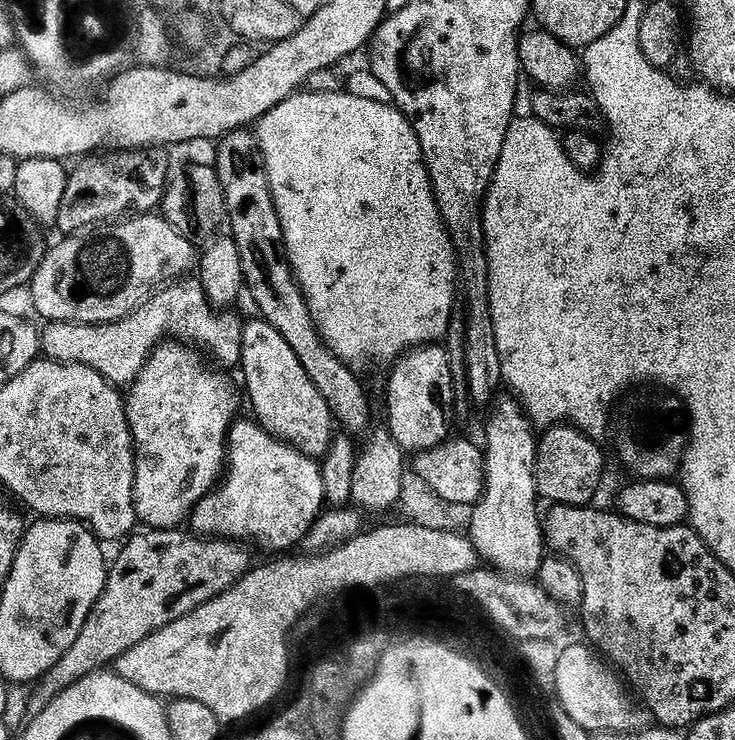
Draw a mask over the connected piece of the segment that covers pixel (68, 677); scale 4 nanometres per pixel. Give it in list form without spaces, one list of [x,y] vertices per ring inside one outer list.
[[[148,530],[145,531],[145,536],[133,535],[123,545],[124,553],[111,565],[106,590],[96,606],[94,615],[89,618],[87,626],[82,630],[78,642],[74,642],[74,646],[70,646],[70,650],[60,659],[55,668],[50,669],[44,679],[35,685],[36,697],[28,704],[33,717],[40,716],[42,710],[46,710],[46,706],[55,696],[60,696],[67,688],[73,688],[82,678],[115,665],[116,659],[126,654],[126,650],[138,646],[138,642],[150,638],[154,633],[170,626],[183,616],[197,612],[199,608],[206,606],[208,602],[218,598],[224,592],[229,592],[253,570],[252,556],[244,549],[247,547],[243,543],[219,538],[201,538],[199,535],[191,536],[184,531]]]

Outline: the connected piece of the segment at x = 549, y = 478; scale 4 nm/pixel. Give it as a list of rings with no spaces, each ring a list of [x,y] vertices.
[[[562,423],[547,429],[548,432],[539,437],[538,457],[536,459],[536,491],[541,497],[549,501],[549,505],[571,504],[573,506],[588,506],[593,503],[596,491],[600,488],[600,479],[604,476],[604,452],[601,445],[581,432],[579,428]]]

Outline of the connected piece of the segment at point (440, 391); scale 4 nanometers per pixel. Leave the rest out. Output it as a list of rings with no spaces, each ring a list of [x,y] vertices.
[[[425,346],[407,353],[391,369],[386,424],[405,454],[430,452],[445,443],[443,440],[447,438],[448,427],[454,419],[450,398],[455,394],[448,358],[448,349],[444,346]]]

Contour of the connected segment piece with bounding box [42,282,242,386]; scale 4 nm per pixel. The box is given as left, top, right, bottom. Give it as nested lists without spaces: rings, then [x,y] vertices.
[[[176,282],[167,290],[153,295],[147,304],[137,312],[117,318],[112,324],[66,324],[49,323],[43,331],[43,351],[45,355],[61,364],[81,364],[106,378],[117,386],[131,386],[136,383],[153,352],[169,339],[171,332],[180,332],[179,339],[205,344],[216,351],[216,356],[225,364],[225,369],[241,363],[242,348],[230,333],[224,332],[224,324],[219,320],[217,309],[208,302],[203,284]]]

